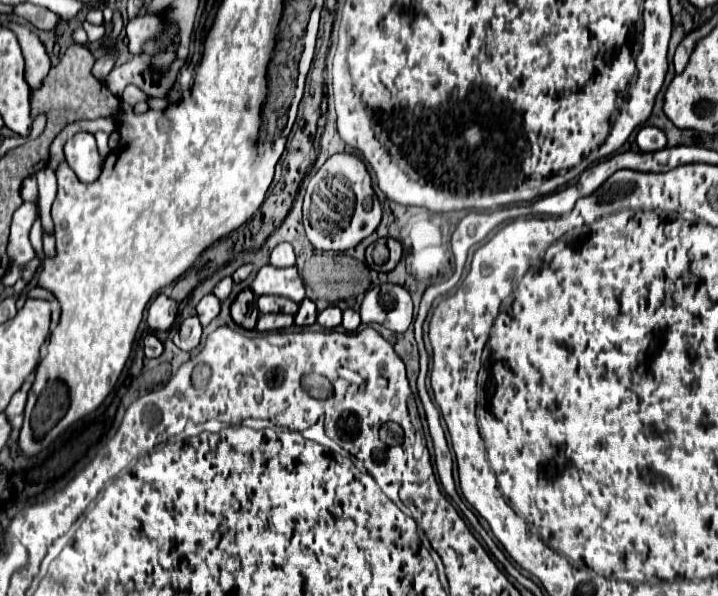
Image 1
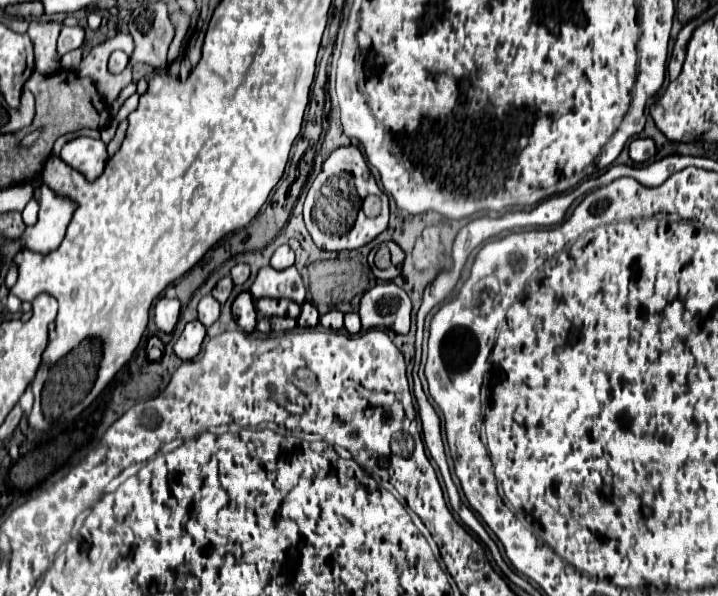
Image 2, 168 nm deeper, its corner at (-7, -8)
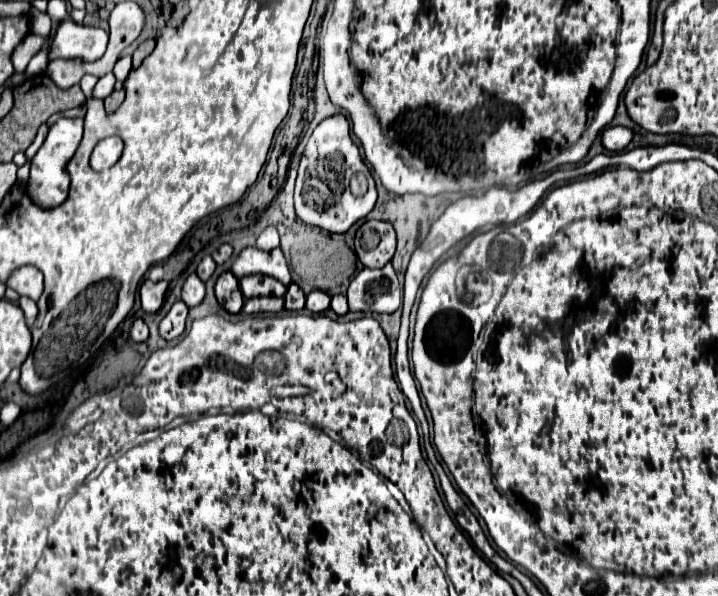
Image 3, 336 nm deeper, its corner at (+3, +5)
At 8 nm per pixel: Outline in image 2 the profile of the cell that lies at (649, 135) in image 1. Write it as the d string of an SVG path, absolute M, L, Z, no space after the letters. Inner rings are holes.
M634 139L628 145L628 155L634 163L644 163L656 153L656 145L652 139Z

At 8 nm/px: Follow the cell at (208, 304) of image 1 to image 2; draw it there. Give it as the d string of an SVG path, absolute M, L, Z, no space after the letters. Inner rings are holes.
M206 295L202 297L202 301L198 303L198 319L202 321L202 325L210 327L220 315L220 303L212 297L212 295Z

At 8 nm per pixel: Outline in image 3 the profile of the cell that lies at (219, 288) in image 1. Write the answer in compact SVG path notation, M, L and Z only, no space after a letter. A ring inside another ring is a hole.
M206 256L206 258L200 262L200 266L198 266L198 276L200 276L200 280L202 280L202 282L208 282L210 276L214 274L214 270L216 270L216 264L214 264L212 256Z

